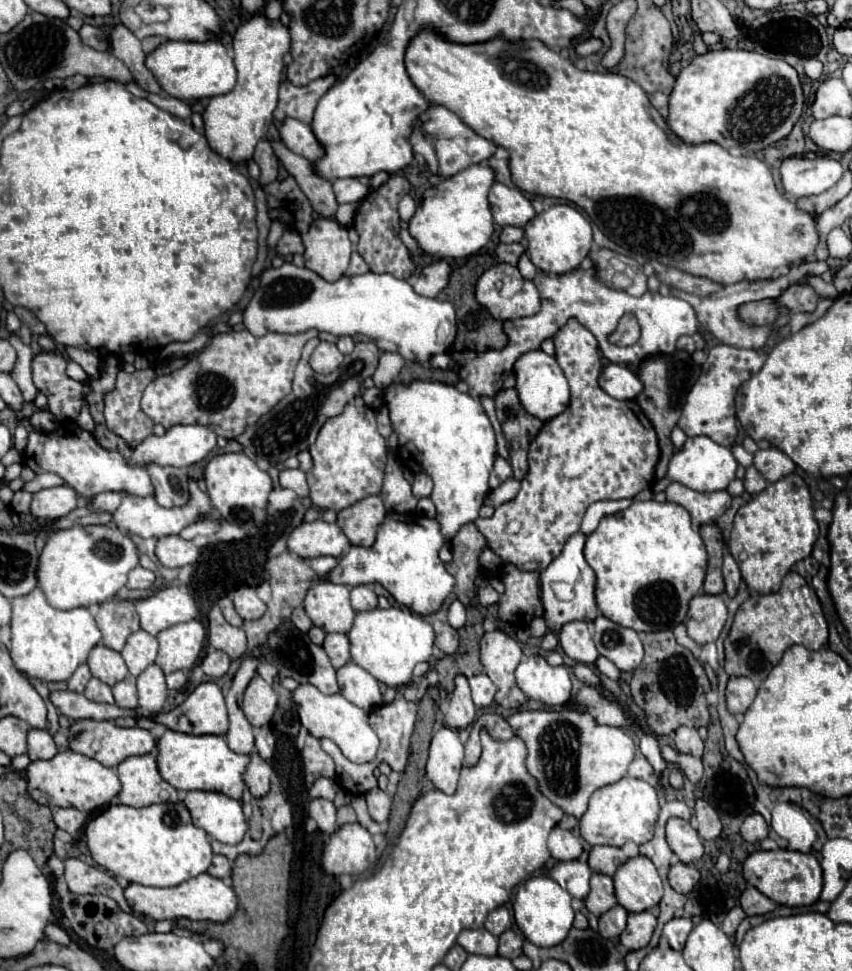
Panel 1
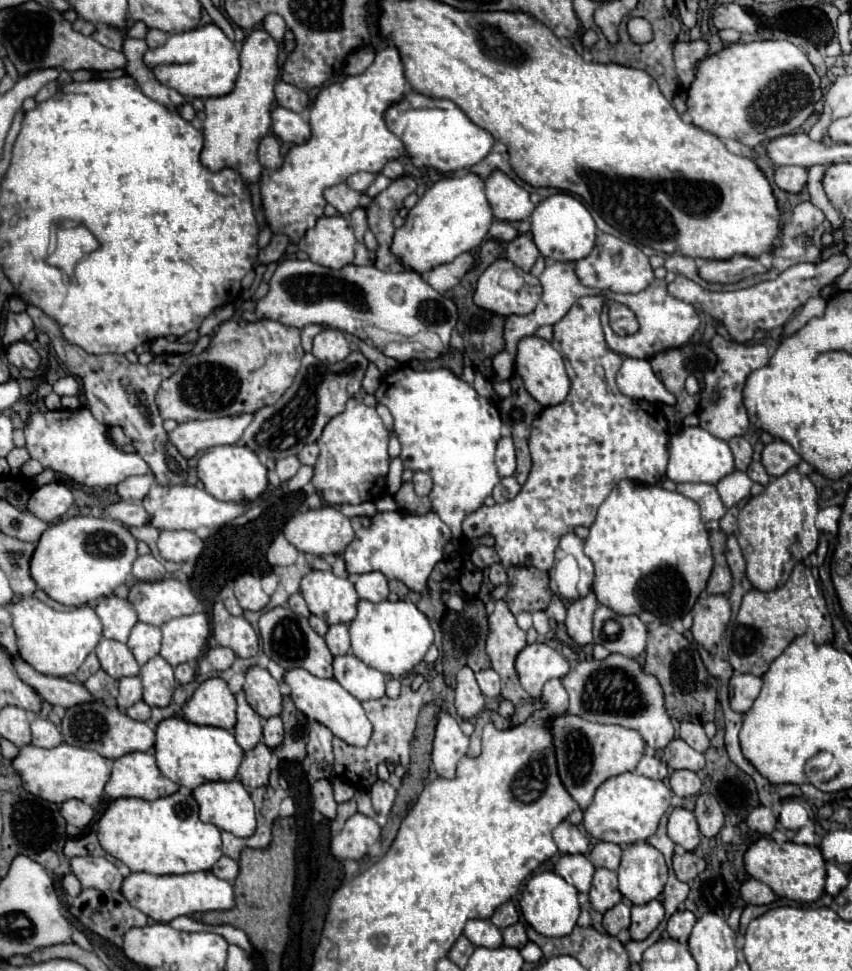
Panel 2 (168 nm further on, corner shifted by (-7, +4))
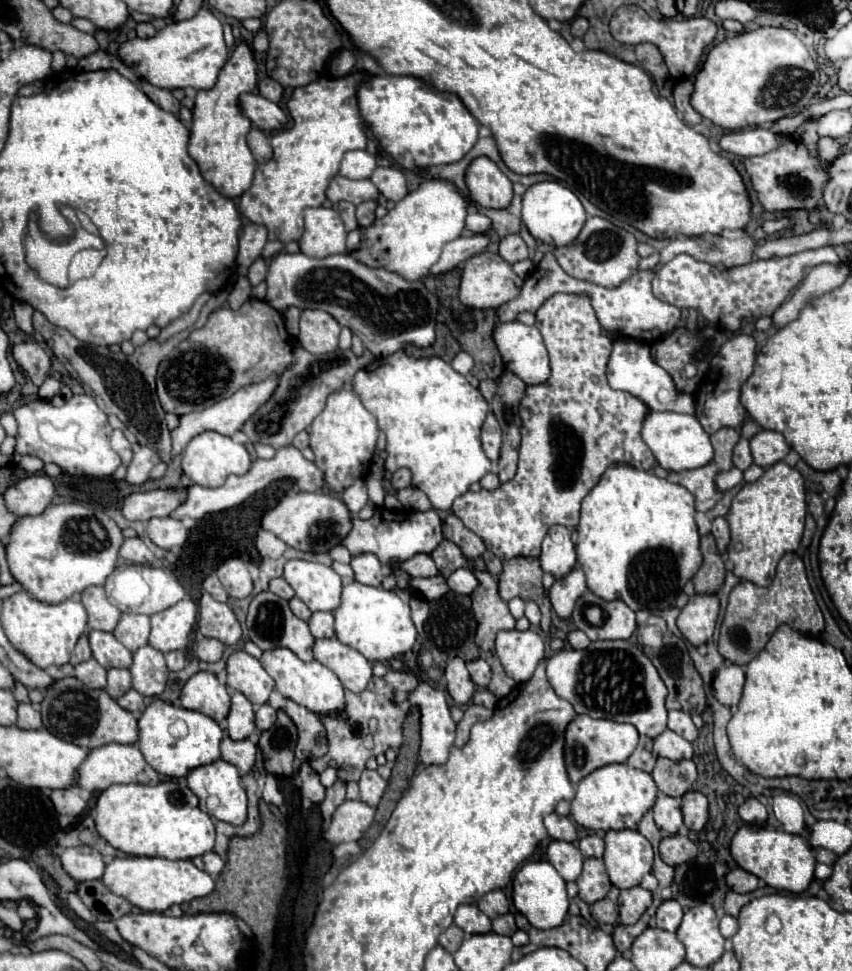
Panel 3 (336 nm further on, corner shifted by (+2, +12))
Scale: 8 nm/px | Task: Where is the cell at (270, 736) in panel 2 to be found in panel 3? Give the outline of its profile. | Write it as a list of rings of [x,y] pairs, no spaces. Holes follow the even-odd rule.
[[[262,704],[256,710],[256,726],[258,730],[268,730],[276,722],[276,710],[270,704]]]

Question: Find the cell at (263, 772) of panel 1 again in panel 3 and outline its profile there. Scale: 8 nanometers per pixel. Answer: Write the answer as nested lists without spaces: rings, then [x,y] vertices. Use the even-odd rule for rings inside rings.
[[[224,736],[222,740],[222,760],[234,764],[242,774],[248,774],[256,762],[256,746],[250,740],[230,740]]]

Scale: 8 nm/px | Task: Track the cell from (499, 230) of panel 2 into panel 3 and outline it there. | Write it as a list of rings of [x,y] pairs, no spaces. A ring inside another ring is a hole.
[[[470,212],[466,218],[466,228],[472,234],[486,234],[492,228],[492,220],[480,212]]]

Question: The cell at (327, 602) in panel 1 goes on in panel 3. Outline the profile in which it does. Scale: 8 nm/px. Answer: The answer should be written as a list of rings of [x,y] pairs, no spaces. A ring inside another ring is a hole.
[[[314,552],[314,554],[316,556],[313,561],[288,560],[284,566],[284,580],[294,588],[296,596],[312,612],[318,610],[334,612],[340,604],[342,580],[332,570],[333,560],[328,553]]]

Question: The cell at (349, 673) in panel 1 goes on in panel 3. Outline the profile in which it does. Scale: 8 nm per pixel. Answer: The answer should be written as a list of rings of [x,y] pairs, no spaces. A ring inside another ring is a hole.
[[[336,638],[316,640],[314,658],[330,668],[350,692],[362,692],[372,678],[372,662]]]

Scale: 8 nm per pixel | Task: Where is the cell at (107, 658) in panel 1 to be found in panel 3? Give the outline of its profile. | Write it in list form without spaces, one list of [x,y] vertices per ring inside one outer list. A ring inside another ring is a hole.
[[[90,630],[90,648],[94,658],[98,660],[100,666],[108,668],[130,668],[132,664],[132,654],[126,646],[122,646],[112,634],[100,632],[100,630]]]

